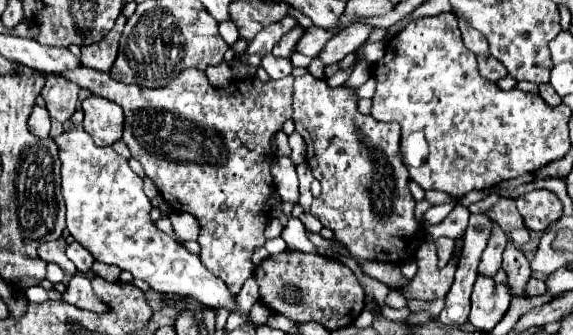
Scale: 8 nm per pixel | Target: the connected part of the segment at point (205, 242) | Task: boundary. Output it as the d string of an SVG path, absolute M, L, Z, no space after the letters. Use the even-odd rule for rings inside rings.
M77 68L67 70L63 74L67 80L73 80L81 88L91 90L93 94L117 102L125 112L125 132L123 142L129 146L133 158L143 164L145 174L153 180L163 200L171 206L173 212L189 212L197 218L201 226L199 244L201 244L201 262L207 270L211 270L217 278L221 278L233 294L239 294L245 280L253 274L253 250L265 244L263 232L269 220L267 200L273 196L273 176L271 176L271 138L283 128L283 124L293 116L291 100L293 100L293 76L285 76L281 80L259 80L245 78L243 94L239 88L215 88L209 84L203 70L189 68L179 74L173 82L163 88L143 88L135 84L123 84L109 78L107 72L93 68ZM239 130L245 130L253 136L255 148L247 148L247 144L237 136Z

